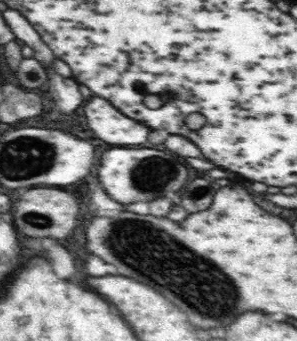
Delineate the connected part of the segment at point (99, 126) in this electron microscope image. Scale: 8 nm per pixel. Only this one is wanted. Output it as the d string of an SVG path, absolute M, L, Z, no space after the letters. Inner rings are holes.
M95 97L83 105L87 125L99 139L115 145L143 145L147 143L149 129L123 113L119 113L109 101Z

